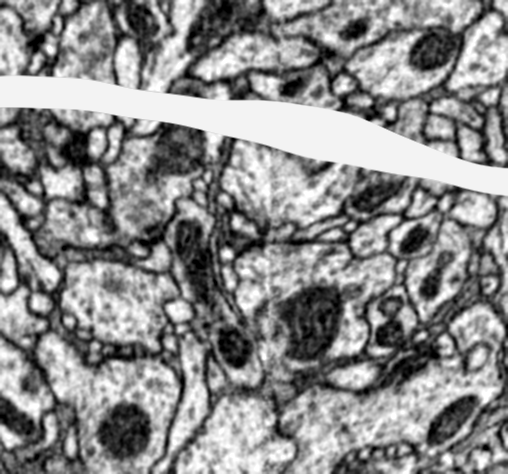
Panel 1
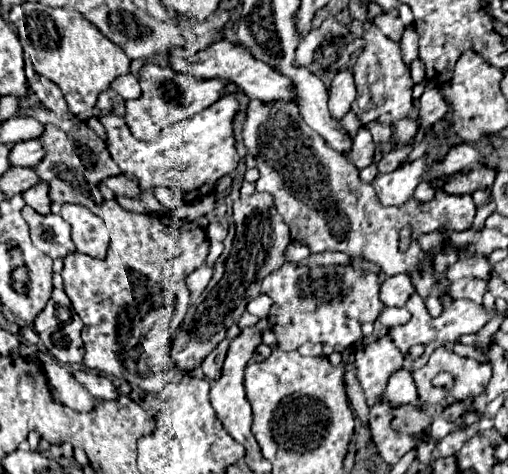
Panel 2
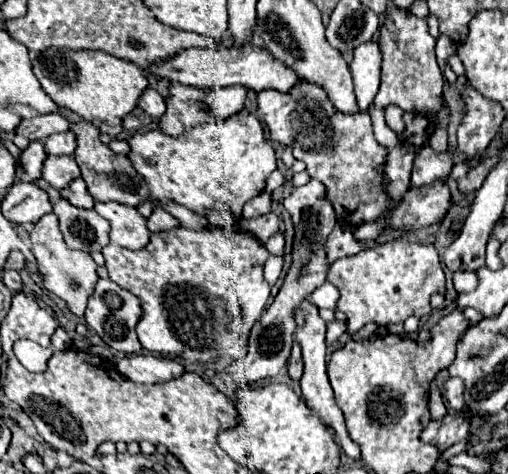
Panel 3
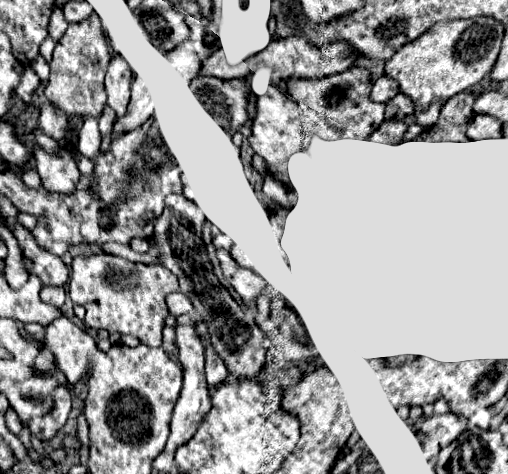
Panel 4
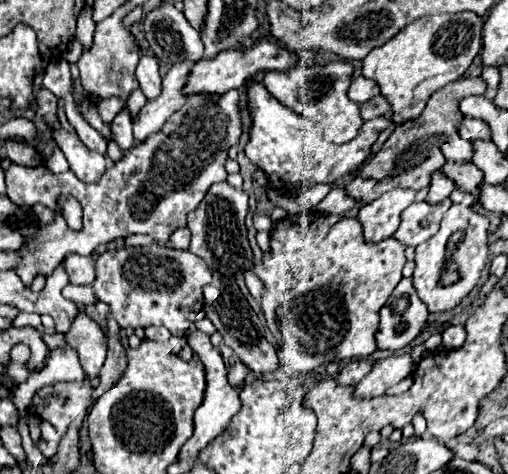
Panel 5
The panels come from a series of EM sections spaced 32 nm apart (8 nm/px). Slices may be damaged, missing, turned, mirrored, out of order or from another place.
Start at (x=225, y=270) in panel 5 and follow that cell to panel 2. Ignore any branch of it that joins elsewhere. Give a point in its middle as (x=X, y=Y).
(x=262, y=237)

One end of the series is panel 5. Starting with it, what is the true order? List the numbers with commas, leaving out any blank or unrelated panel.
5, 2, 4, 1, 3

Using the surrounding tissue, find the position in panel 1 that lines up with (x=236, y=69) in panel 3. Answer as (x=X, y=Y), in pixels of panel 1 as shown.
(x=258, y=55)

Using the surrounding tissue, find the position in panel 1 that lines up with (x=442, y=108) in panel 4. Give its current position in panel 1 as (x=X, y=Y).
(x=399, y=107)

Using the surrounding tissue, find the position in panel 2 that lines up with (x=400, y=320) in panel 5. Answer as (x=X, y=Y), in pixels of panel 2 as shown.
(x=63, y=335)

